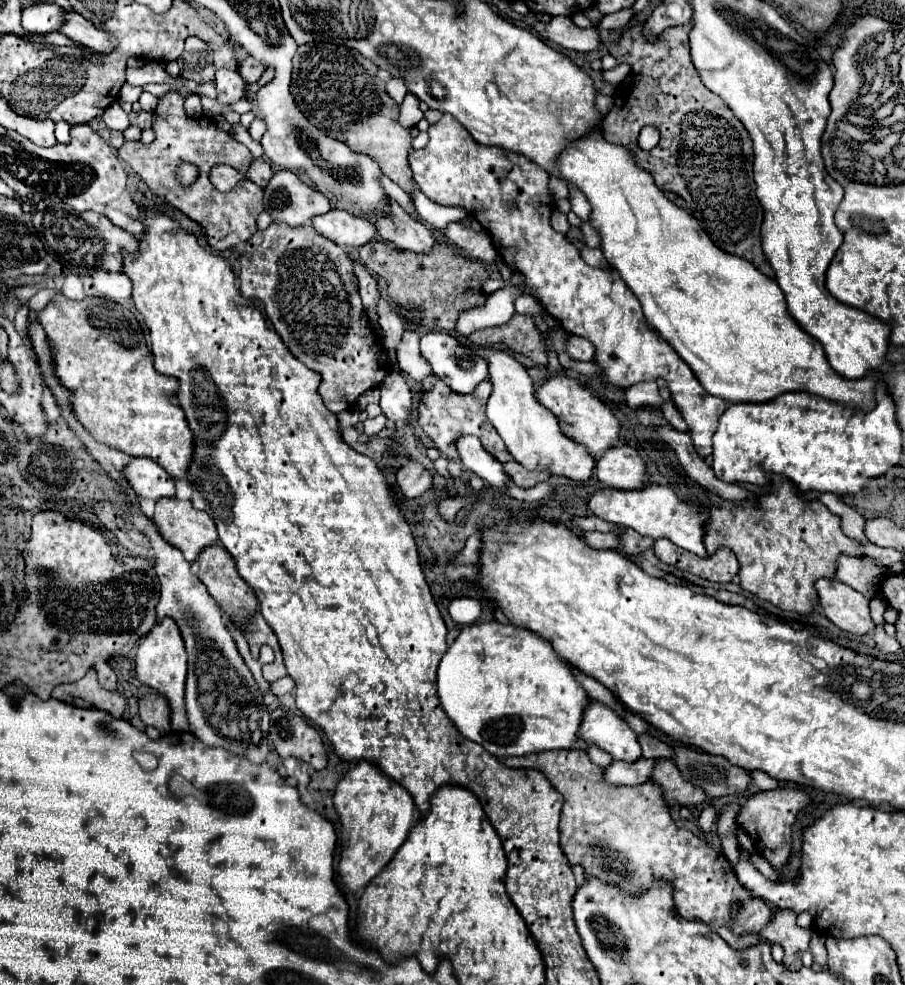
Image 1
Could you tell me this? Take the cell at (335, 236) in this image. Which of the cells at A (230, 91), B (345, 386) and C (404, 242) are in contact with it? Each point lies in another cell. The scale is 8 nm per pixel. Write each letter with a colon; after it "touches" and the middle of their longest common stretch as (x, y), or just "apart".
A: apart
B: touches (328, 238)
C: touches (375, 229)

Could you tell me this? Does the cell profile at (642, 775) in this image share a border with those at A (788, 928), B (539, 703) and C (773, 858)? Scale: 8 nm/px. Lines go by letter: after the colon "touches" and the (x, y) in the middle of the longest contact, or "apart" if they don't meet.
A: touches (622, 785)
B: apart
C: apart

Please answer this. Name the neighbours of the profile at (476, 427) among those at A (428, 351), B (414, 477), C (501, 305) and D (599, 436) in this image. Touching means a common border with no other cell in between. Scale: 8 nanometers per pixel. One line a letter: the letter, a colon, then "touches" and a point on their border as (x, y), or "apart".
A: touches (456, 391)
B: apart
C: apart
D: apart

